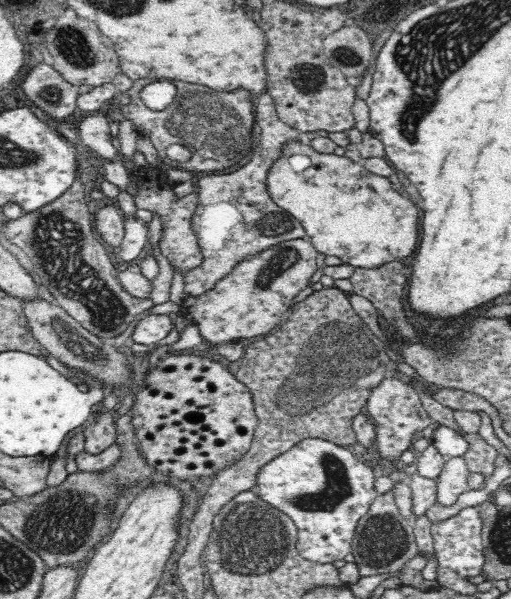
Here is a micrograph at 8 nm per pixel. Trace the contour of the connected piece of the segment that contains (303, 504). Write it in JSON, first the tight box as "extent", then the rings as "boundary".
{"extent":[254,438,378,565],"boundary":[[[305,438],[296,442],[287,452],[272,458],[256,474],[254,493],[259,500],[291,518],[297,528],[295,549],[302,558],[318,565],[329,565],[352,554],[353,538],[359,519],[378,497],[374,489],[374,464],[357,460],[350,448],[337,446],[321,438]]]}

